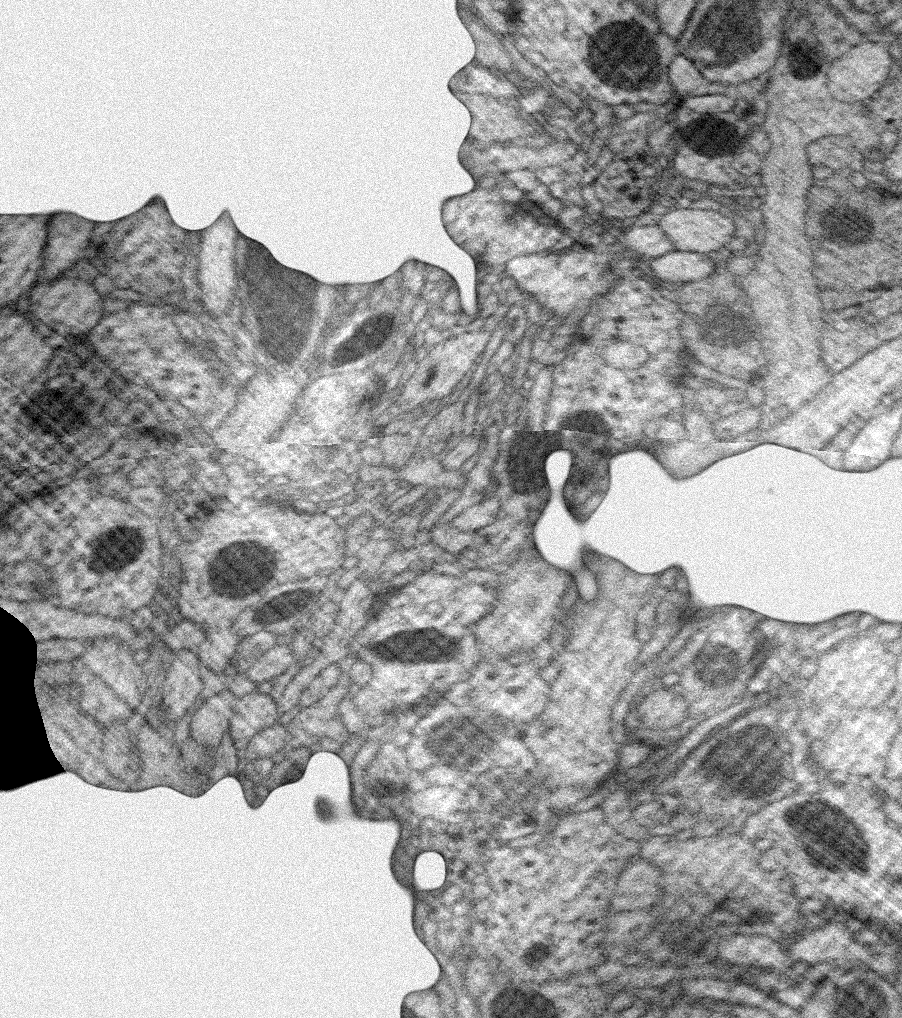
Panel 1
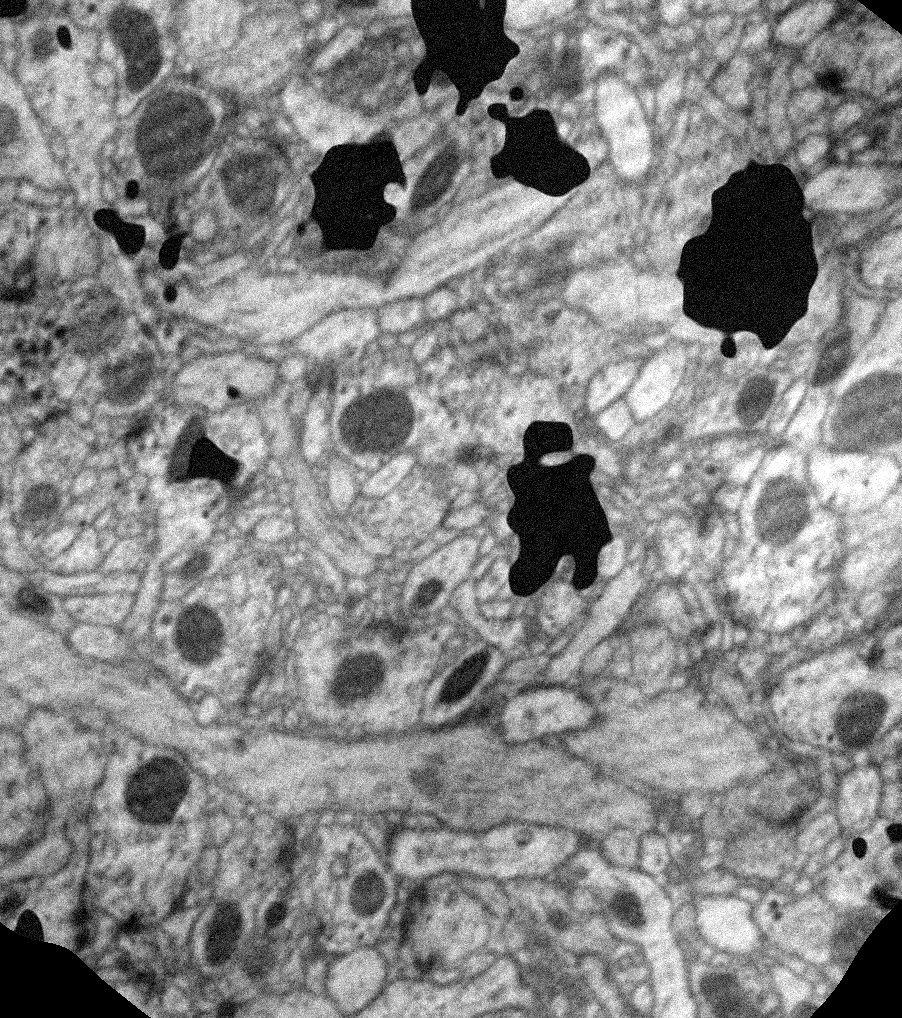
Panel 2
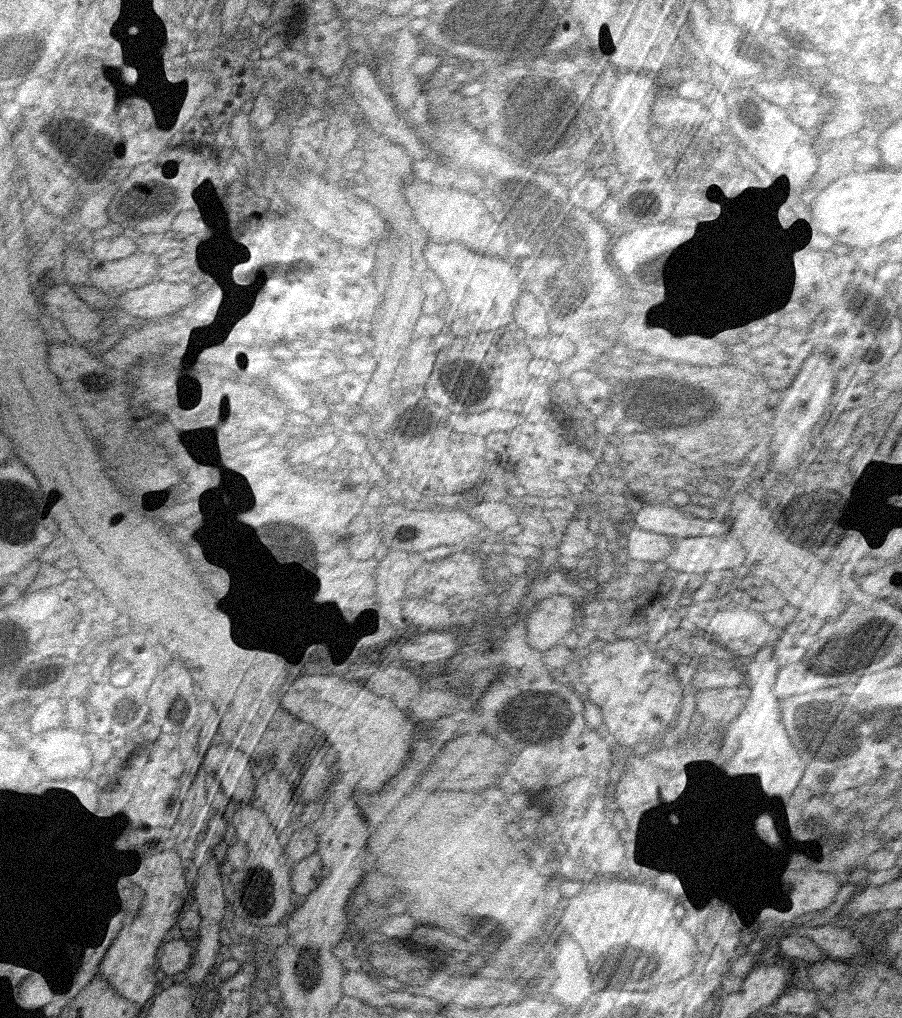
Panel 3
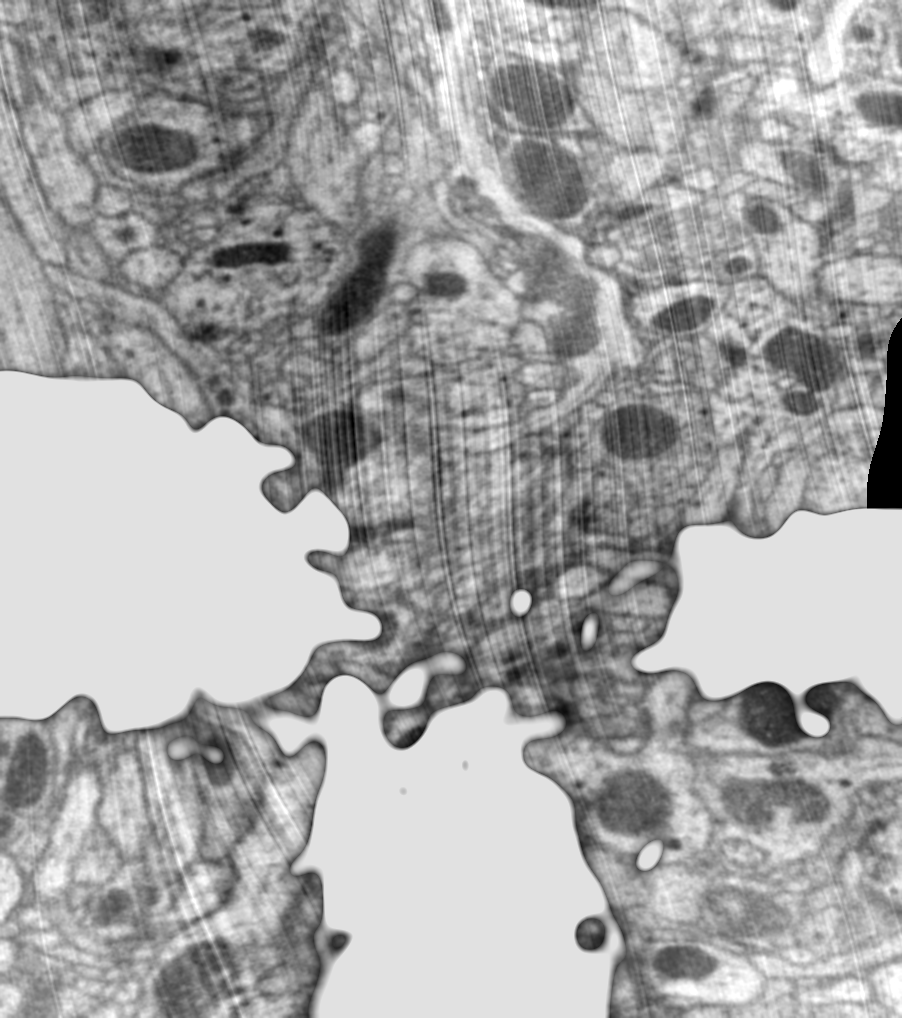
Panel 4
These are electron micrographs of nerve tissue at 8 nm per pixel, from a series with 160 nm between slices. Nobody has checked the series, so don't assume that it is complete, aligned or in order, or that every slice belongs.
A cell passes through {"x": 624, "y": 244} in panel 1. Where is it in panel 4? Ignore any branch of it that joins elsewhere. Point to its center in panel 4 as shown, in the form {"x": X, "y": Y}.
{"x": 575, "y": 582}

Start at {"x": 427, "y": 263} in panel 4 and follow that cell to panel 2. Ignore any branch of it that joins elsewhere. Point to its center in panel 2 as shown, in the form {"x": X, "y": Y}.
{"x": 337, "y": 342}

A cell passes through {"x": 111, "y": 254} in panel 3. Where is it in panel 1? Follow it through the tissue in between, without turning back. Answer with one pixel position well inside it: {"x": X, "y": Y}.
{"x": 266, "y": 742}

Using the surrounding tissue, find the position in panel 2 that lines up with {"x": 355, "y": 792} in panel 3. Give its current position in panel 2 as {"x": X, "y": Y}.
{"x": 621, "y": 762}

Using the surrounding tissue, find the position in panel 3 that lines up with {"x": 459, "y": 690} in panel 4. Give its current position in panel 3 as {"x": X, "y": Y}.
{"x": 575, "y": 642}

